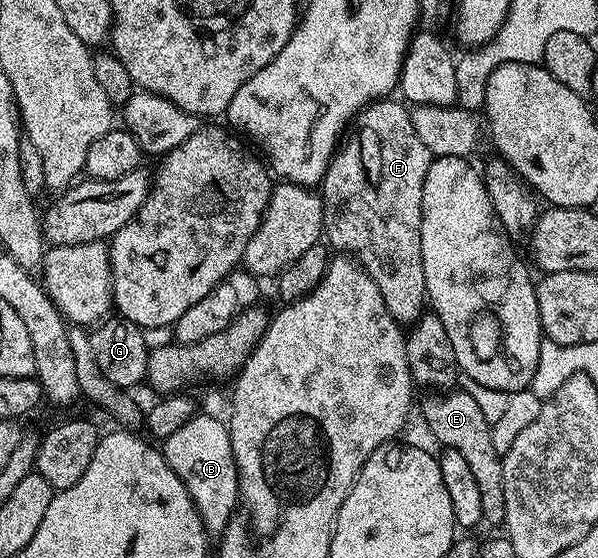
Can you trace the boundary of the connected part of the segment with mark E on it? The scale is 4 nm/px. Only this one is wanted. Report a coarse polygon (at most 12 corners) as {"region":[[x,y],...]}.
{"region":[[470,393],[419,403],[442,448],[471,465],[482,520],[504,524],[503,455]]}

